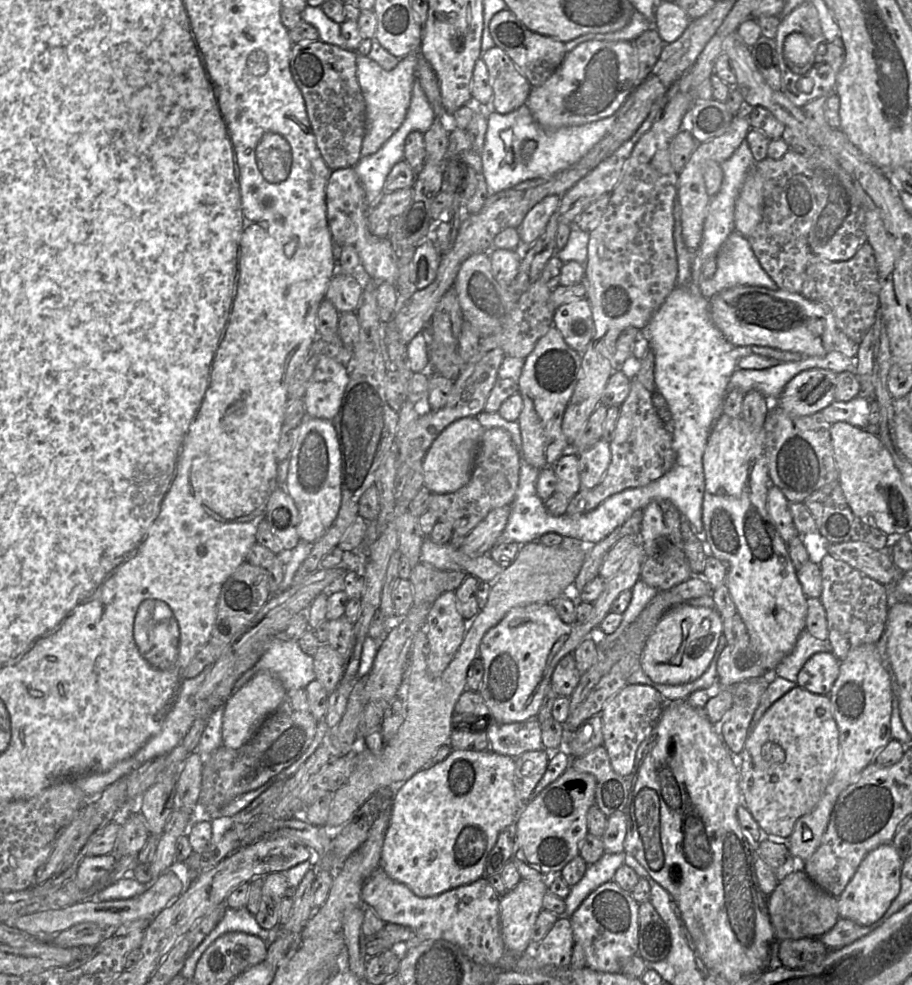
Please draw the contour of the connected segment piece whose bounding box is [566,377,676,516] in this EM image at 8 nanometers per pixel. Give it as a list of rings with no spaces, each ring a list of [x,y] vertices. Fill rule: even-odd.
[[[635,377],[630,380],[630,392],[620,406],[615,435],[609,443],[611,461],[601,482],[591,489],[581,488],[569,500],[566,514],[581,516],[586,514],[608,497],[628,488],[643,487],[658,480],[668,472],[676,461],[672,446],[672,433],[657,415],[650,393]]]

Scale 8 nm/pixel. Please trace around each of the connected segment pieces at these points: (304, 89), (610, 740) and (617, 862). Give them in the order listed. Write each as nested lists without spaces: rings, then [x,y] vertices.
[[[321,40],[294,43],[290,69],[300,89],[317,147],[332,170],[354,167],[361,159],[366,103],[357,79],[357,52]]]
[[[627,684],[605,704],[600,713],[603,746],[617,774],[627,777],[632,773],[637,749],[653,731],[666,705],[667,701],[659,691],[643,684]]]
[[[604,852],[598,861],[588,865],[581,880],[571,887],[565,899],[566,909],[562,916],[570,918],[591,892],[612,881],[617,869],[624,864],[625,854]]]

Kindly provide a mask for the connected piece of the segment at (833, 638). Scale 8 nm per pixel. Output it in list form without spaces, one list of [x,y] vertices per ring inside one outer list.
[[[825,555],[819,562],[822,577],[822,602],[827,618],[831,652],[843,661],[850,650],[863,644],[877,644],[885,631],[888,614],[888,589],[848,563]]]

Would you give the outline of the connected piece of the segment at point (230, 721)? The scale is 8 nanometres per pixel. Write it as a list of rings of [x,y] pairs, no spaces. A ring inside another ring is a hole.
[[[256,673],[243,687],[230,695],[223,705],[222,746],[238,749],[247,743],[262,723],[277,709],[284,699],[286,690],[272,673]]]

